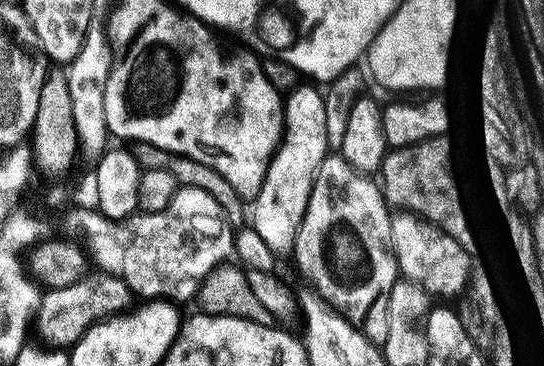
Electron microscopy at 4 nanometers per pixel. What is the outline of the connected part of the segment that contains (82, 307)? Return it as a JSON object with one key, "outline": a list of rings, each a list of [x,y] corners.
{"outline":[[[85,275],[83,280],[70,286],[54,288],[41,295],[40,307],[34,312],[34,328],[40,331],[44,339],[41,341],[52,346],[71,346],[101,320],[123,313],[133,303],[133,292],[117,276],[92,275]]]}

